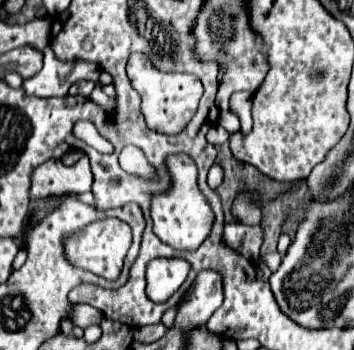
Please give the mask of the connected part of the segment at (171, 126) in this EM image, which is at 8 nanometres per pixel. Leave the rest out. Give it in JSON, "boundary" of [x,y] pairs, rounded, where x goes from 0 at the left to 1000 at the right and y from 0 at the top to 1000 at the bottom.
{"boundary":[[[370,157],[359,180],[359,214],[370,226],[370,243],[393,260],[404,300],[398,317],[410,329],[415,363],[427,374],[449,374],[466,386],[500,386],[517,374],[517,289],[511,289],[511,243],[472,243],[466,209],[444,203],[410,157]]]}

